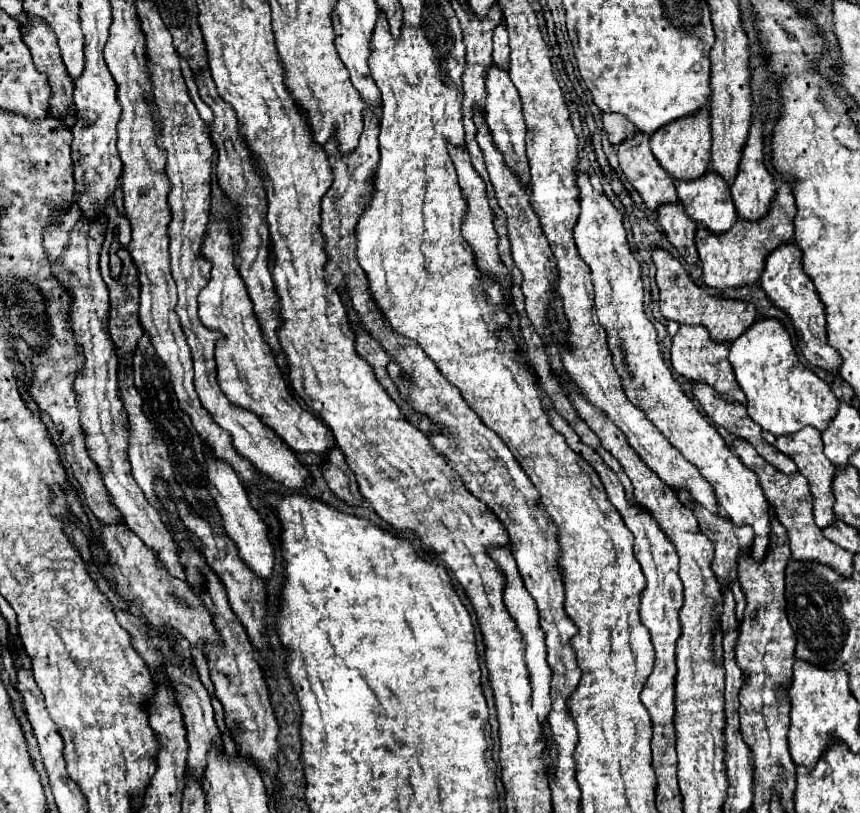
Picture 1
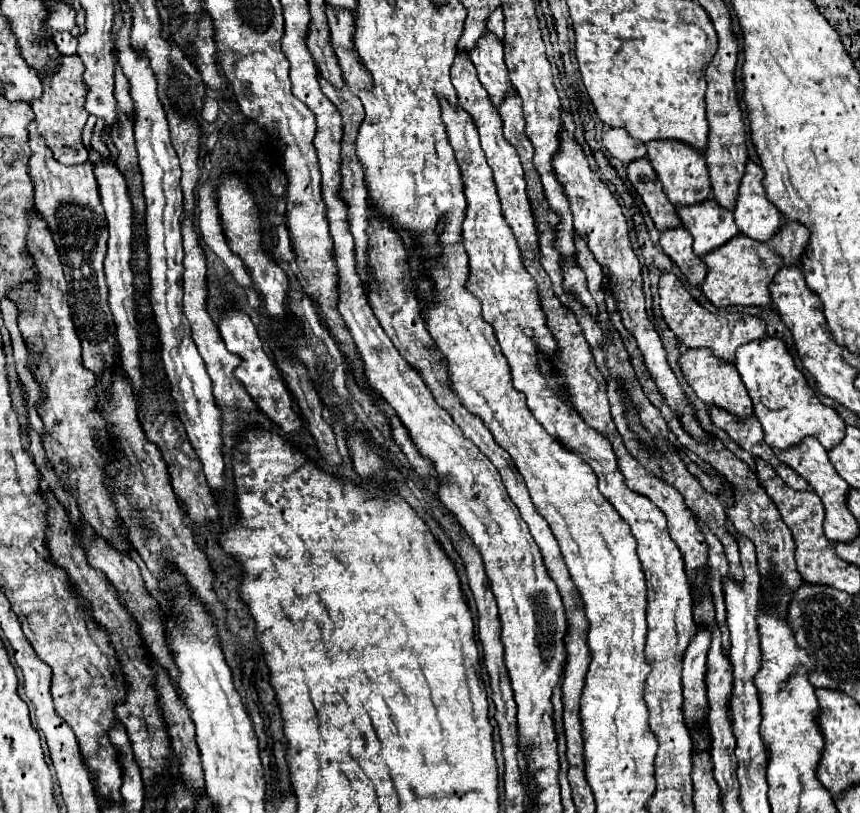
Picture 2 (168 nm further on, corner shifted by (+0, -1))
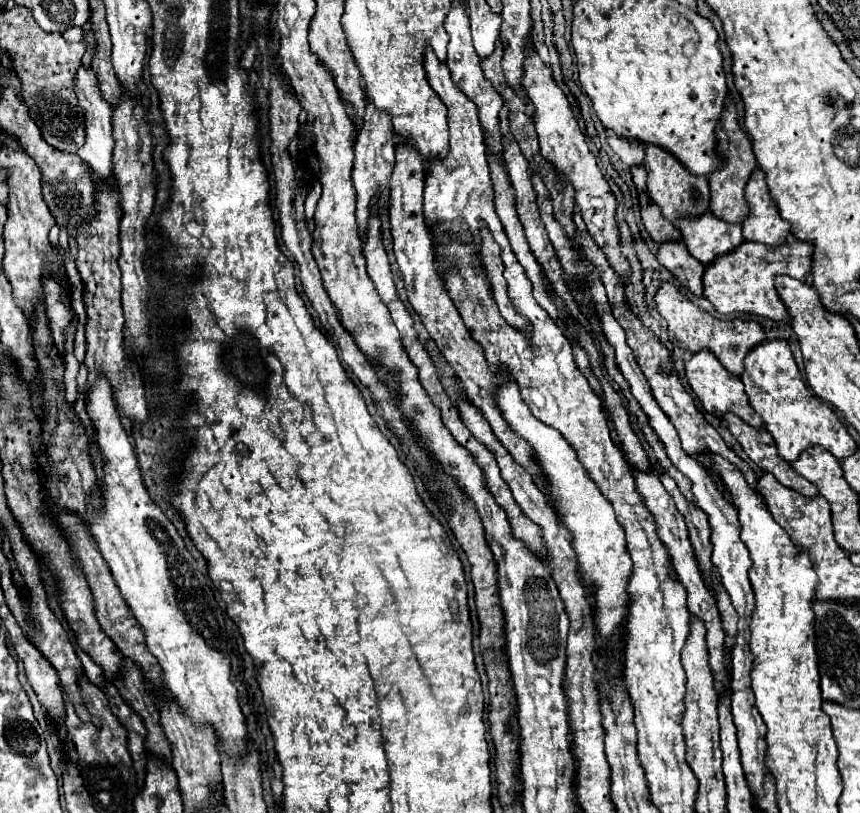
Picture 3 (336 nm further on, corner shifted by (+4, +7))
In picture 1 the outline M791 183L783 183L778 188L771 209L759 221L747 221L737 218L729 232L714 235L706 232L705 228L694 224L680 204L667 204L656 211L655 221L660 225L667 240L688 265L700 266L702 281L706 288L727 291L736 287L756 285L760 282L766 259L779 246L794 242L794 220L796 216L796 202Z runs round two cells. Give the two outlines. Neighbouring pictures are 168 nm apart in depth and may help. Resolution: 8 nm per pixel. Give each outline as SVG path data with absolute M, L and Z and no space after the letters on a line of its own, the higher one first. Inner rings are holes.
M783 183L778 188L771 209L759 221L747 221L737 218L729 232L714 235L698 227L695 235L695 245L700 260L702 281L706 288L727 291L736 287L756 285L760 282L766 259L779 246L794 242L794 220L796 216L796 202L791 183Z
M680 204L661 206L655 214L655 221L660 225L667 240L688 265L700 266L699 255L695 245L698 224L694 224Z

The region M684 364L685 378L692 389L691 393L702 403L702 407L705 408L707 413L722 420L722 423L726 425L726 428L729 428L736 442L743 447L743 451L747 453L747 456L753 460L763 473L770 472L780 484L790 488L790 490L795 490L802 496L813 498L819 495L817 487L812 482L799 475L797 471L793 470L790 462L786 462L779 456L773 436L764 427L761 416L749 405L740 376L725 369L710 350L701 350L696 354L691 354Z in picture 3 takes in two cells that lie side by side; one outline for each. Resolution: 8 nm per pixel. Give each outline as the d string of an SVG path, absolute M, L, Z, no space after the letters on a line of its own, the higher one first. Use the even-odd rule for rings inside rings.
M701 350L696 354L691 354L684 364L685 378L692 389L691 393L702 403L702 407L705 408L707 413L719 419L724 418L725 414L733 413L753 428L764 427L761 416L749 405L740 376L725 369L710 350Z
M733 413L725 414L721 420L763 473L770 472L780 484L802 496L813 498L819 495L817 487L812 482L799 475L793 470L790 462L779 456L773 436L765 427L753 428Z

